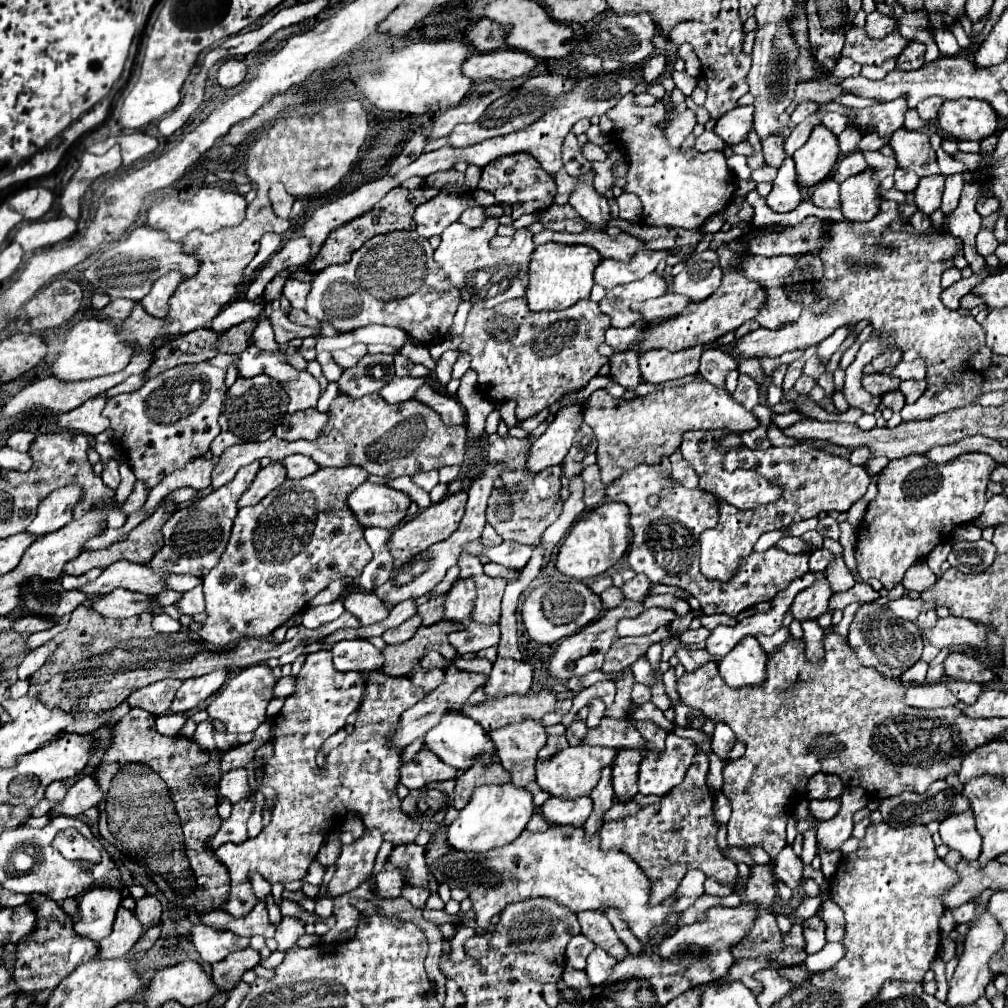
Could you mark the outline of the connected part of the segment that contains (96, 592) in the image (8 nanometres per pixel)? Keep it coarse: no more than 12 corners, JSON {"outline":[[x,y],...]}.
{"outline":[[114,562],[78,590],[90,596],[114,588],[156,596],[166,572],[132,562]]}

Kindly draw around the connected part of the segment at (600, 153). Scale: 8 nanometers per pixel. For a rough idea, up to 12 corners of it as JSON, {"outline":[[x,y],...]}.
{"outline":[[584,146],[584,156],[590,162],[604,162],[606,152],[600,146]]}

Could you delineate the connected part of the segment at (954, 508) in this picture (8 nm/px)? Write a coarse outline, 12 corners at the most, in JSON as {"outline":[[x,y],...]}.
{"outline":[[890,460],[858,574],[900,584],[982,512],[996,460]]}

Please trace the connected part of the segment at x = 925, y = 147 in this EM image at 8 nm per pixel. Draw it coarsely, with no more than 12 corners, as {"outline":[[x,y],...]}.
{"outline":[[900,128],[890,146],[902,168],[940,174],[926,132]]}

